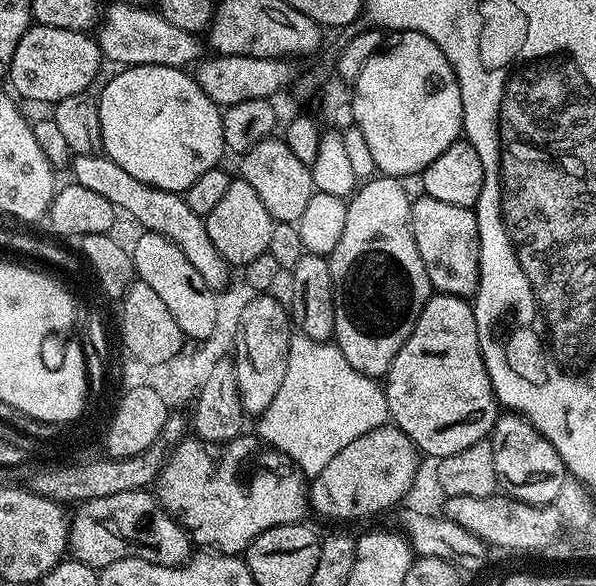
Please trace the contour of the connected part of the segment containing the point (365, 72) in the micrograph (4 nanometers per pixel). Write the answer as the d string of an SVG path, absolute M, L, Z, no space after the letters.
M417 31L395 32L379 51L362 65L362 73L354 84L356 92L350 96L354 125L362 129L362 137L366 137L366 146L374 156L377 172L384 177L419 176L450 145L461 138L464 130L464 110L462 109L462 93L456 80L450 61L426 37Z

